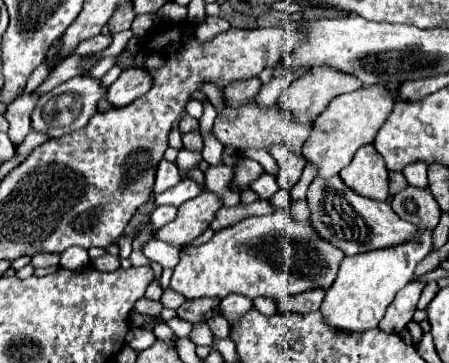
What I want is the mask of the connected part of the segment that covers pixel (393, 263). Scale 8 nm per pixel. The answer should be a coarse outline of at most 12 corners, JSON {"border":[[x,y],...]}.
{"border":[[410,244],[346,256],[320,306],[334,332],[378,328],[430,252]]}

